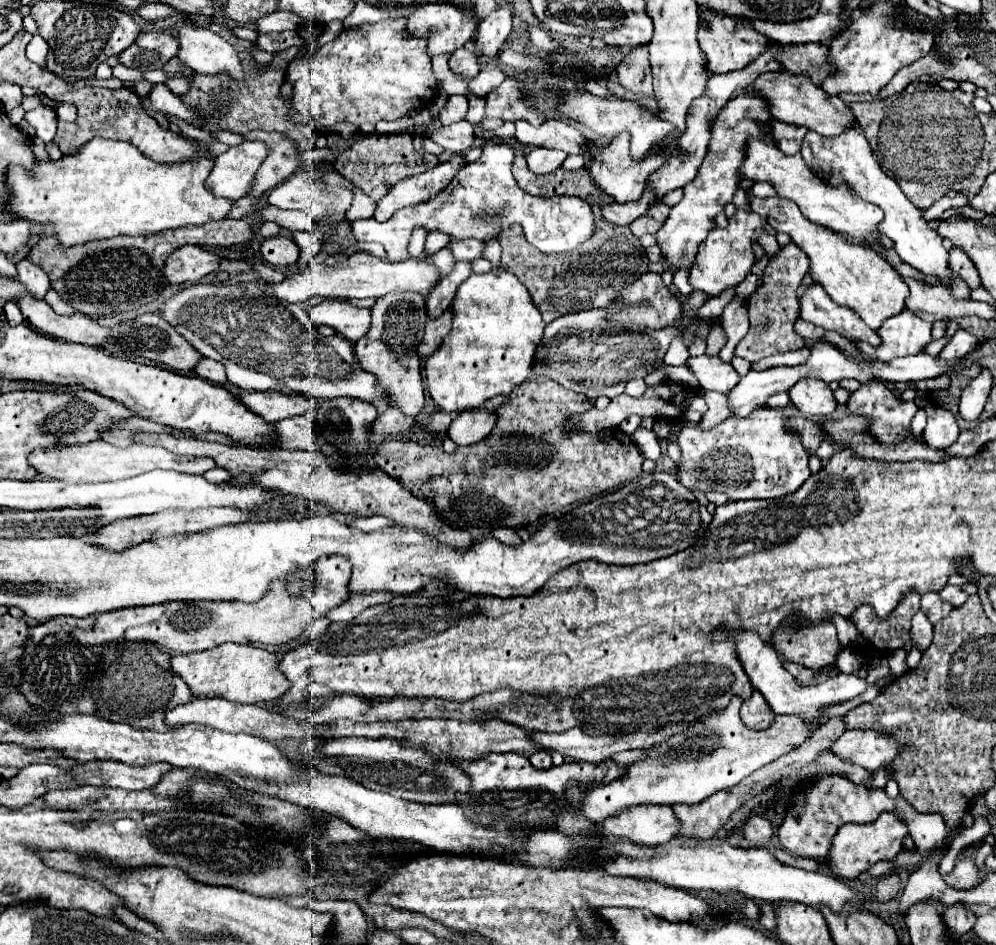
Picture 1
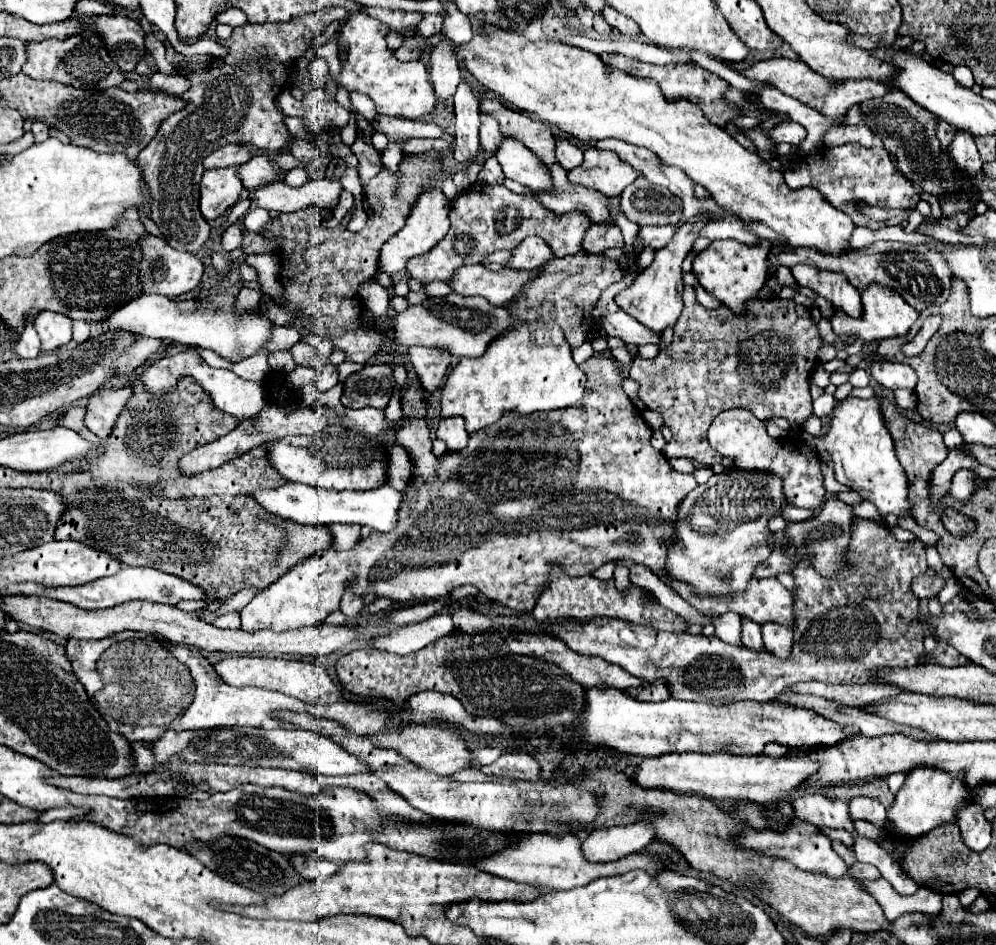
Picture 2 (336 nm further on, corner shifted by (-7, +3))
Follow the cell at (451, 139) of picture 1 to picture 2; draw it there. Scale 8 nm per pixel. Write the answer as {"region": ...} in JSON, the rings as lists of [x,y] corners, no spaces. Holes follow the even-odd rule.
{"region":[[[507,138],[497,150],[497,160],[507,178],[531,188],[533,192],[553,192],[551,170],[531,154],[519,140]]]}

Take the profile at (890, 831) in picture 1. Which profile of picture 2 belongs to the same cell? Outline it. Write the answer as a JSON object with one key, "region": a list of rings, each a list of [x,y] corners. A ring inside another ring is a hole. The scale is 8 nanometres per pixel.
{"region":[[[913,770],[907,776],[903,788],[897,792],[895,804],[887,810],[887,826],[903,836],[923,836],[937,828],[939,824],[947,824],[955,818],[955,810],[969,796],[969,788],[963,782],[963,774],[951,776],[945,770]]]}

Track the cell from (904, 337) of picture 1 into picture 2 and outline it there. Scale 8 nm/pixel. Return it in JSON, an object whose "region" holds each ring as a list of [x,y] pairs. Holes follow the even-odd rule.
{"region":[[[869,284],[861,290],[861,304],[863,304],[863,314],[859,318],[851,318],[843,314],[843,310],[833,308],[831,316],[831,326],[835,334],[847,334],[847,336],[859,336],[865,342],[871,340],[881,340],[881,338],[895,338],[895,336],[907,336],[911,330],[911,324],[917,320],[917,310],[911,308],[895,290],[879,284]]]}

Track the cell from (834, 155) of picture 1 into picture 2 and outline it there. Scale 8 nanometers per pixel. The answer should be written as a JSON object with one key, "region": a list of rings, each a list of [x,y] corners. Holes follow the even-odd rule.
{"region":[[[787,120],[787,122],[781,122],[779,126],[773,126],[771,128],[771,140],[773,142],[787,142],[787,144],[793,144],[793,146],[799,146],[803,142],[803,138],[807,136],[805,134],[807,130],[803,126],[799,126],[799,122],[793,122],[793,120]]]}

